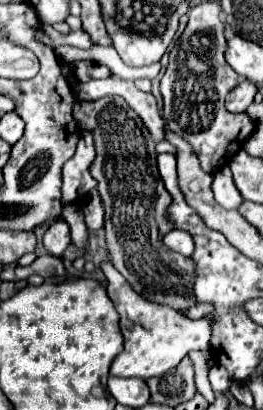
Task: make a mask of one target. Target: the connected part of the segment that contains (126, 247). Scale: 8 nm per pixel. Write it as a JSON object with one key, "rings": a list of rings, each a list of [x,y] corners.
{"rings":[[[121,96],[77,102],[73,116],[81,128],[89,128],[95,140],[97,158],[91,166],[91,174],[99,182],[97,192],[101,194],[107,212],[105,232],[113,266],[131,284],[131,288],[147,300],[167,304],[179,312],[193,308],[197,304],[197,300],[193,300],[193,260],[169,250],[163,244],[163,236],[173,230],[173,222],[167,216],[171,196],[161,184],[155,142],[143,120]]]}

